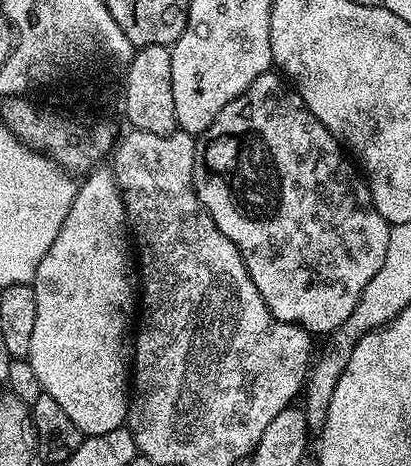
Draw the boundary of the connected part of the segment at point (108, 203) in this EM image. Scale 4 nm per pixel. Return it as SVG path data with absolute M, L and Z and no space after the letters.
M77 195L69 207L69 215L65 215L65 223L61 223L61 231L57 235L57 239L53 239L49 251L45 251L33 282L37 299L37 323L33 327L33 343L29 358L31 366L33 371L37 371L37 379L41 383L43 392L48 393L53 399L57 399L57 403L61 403L61 408L65 410L65 415L69 415L69 419L73 419L73 423L80 433L88 437L105 435L105 431L118 429L127 420L129 374L133 369L133 322L137 317L137 265L133 260L128 229L127 214L123 211L122 197L118 195L112 195L112 197Z

